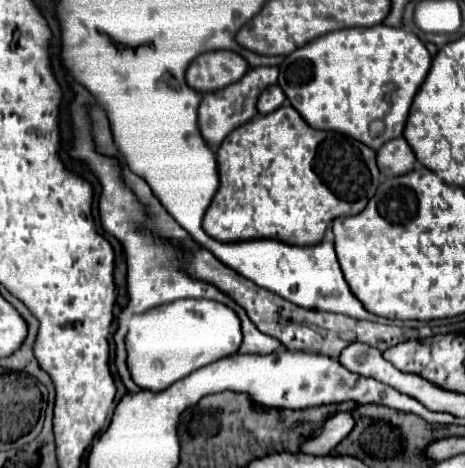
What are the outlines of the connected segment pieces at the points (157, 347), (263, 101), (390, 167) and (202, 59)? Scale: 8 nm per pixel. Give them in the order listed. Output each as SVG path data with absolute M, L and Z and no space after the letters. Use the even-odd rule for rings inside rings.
M178 300L142 314L126 336L128 366L134 382L146 390L164 390L190 372L230 356L240 348L242 332L234 310L214 300Z
M278 84L268 86L268 88L260 94L260 98L258 98L258 112L260 112L260 114L270 114L270 112L274 112L278 106L282 106L284 100L286 100L286 94L282 92L282 88L280 88Z
M394 138L394 140L386 142L382 146L382 150L378 150L378 158L376 160L378 160L380 172L386 174L386 176L406 174L416 164L416 156L414 156L410 144L406 142L406 138Z
M214 50L200 54L186 70L186 82L198 92L220 90L222 86L238 82L248 70L248 62L230 50Z

